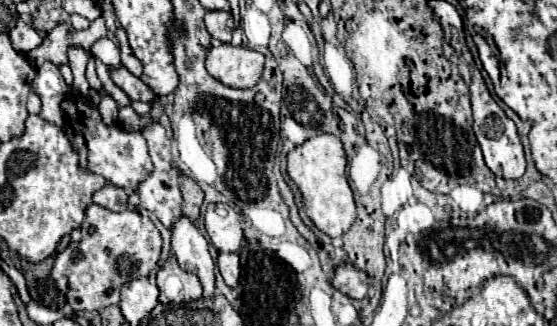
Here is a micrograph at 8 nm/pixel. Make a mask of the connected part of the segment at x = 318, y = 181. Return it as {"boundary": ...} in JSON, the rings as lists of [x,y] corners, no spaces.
{"boundary":[[[318,134],[308,138],[302,146],[296,146],[292,152],[288,152],[288,174],[298,184],[304,196],[306,214],[318,230],[330,238],[338,238],[348,232],[356,220],[356,204],[348,186],[346,154],[340,138],[332,134]]]}

